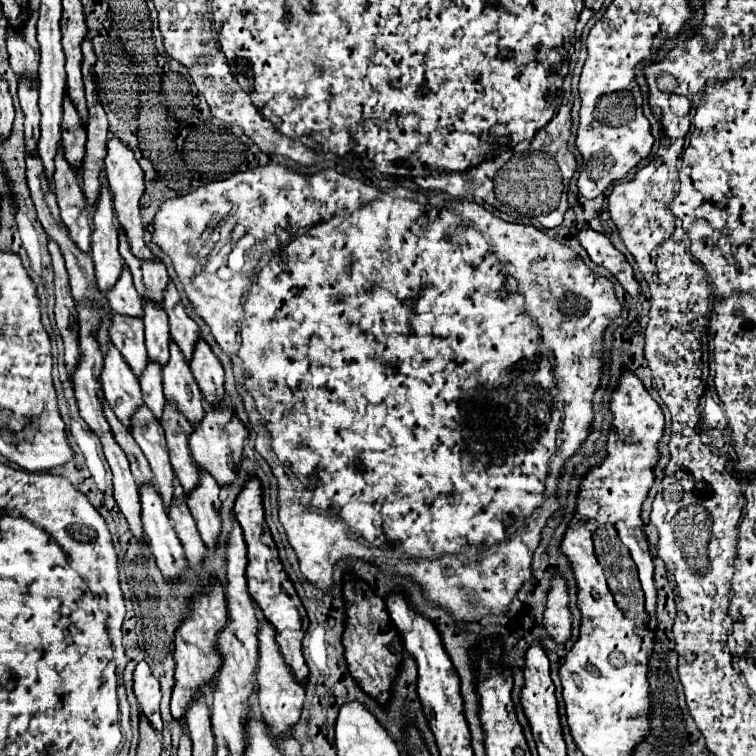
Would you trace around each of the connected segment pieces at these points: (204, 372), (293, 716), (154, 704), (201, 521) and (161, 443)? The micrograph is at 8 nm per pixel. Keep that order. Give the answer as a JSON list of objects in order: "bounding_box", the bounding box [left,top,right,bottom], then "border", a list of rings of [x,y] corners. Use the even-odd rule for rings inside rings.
[{"bounding_box":[190,336,224,402],"border":[[[200,336],[194,346],[194,356],[190,360],[190,370],[202,388],[208,402],[220,402],[224,396],[224,368],[214,356],[210,344]]]},{"bounding_box":[256,606,304,740],"border":[[[256,606],[260,628],[258,628],[258,648],[260,648],[260,658],[258,658],[258,692],[260,692],[260,710],[262,718],[270,724],[270,734],[278,740],[284,734],[288,734],[290,726],[294,726],[300,718],[300,710],[304,704],[304,686],[294,678],[292,668],[284,662],[284,656],[276,644],[276,630],[274,626],[264,618],[262,610]]]},{"bounding_box":[134,660,162,730],"border":[[[140,660],[134,670],[134,694],[140,704],[140,712],[150,720],[156,730],[162,730],[160,720],[160,684],[152,676],[146,660]]]},{"bounding_box":[186,468,220,550],"border":[[[198,468],[198,476],[200,476],[198,486],[186,496],[186,504],[198,524],[198,532],[204,544],[210,550],[214,550],[216,538],[220,534],[220,516],[218,516],[220,486],[210,472],[202,472]]]},{"bounding_box":[130,404,174,508],"border":[[[142,404],[132,414],[130,430],[132,430],[134,440],[142,448],[146,460],[150,462],[150,468],[152,468],[154,478],[156,478],[156,488],[162,496],[164,506],[168,508],[170,500],[172,500],[172,492],[174,492],[174,488],[172,488],[174,470],[170,466],[170,460],[168,460],[164,430],[162,430],[160,422],[154,418],[154,414],[150,412],[150,408],[146,408],[146,404]]]}]

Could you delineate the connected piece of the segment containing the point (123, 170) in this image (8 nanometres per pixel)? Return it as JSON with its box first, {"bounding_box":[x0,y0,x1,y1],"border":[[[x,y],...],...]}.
{"bounding_box":[106,136,154,258],"border":[[[110,136],[108,140],[108,154],[106,154],[106,178],[108,178],[108,186],[110,192],[114,196],[114,208],[116,208],[116,216],[120,226],[126,230],[126,236],[130,240],[130,248],[138,258],[154,258],[152,250],[148,248],[148,244],[144,242],[144,224],[140,218],[140,198],[144,196],[144,170],[140,168],[132,148],[122,142],[118,136]]]}

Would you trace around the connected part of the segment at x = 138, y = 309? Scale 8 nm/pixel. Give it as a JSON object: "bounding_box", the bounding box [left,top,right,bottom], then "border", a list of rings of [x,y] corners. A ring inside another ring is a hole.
{"bounding_box":[106,268,142,316],"border":[[[122,268],[122,276],[106,292],[106,298],[114,312],[122,312],[126,316],[142,316],[142,298],[138,296],[138,292],[134,288],[128,268]]]}

